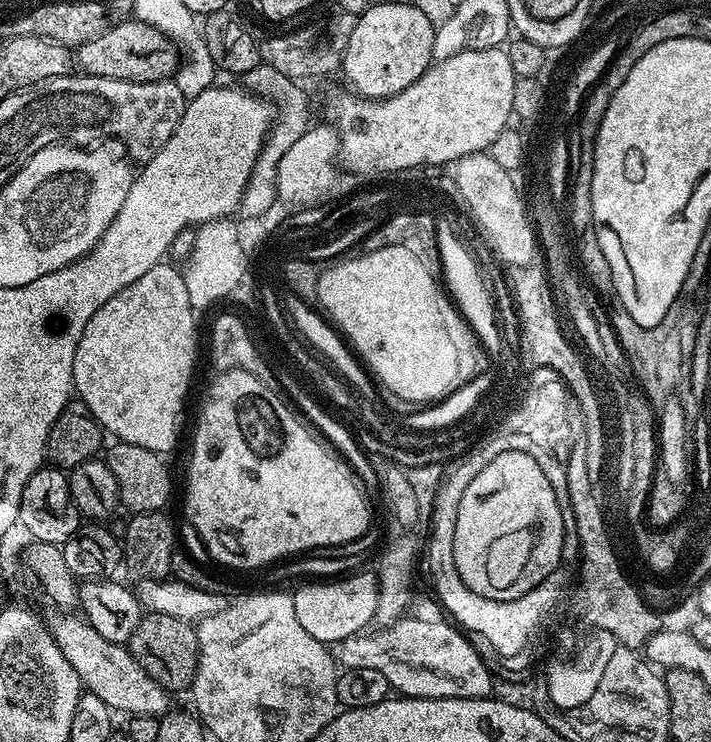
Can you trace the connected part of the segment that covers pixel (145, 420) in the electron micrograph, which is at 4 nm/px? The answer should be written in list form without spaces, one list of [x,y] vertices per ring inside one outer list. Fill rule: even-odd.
[[[161,262],[155,264],[150,270],[146,270],[146,274],[142,274],[142,278],[138,278],[138,282],[130,282],[130,286],[126,286],[118,294],[114,294],[114,298],[110,298],[110,302],[103,304],[94,314],[94,318],[90,318],[90,322],[86,322],[86,330],[82,330],[82,338],[78,342],[78,350],[74,354],[72,382],[79,403],[86,405],[88,415],[107,435],[109,432],[110,435],[116,436],[112,438],[121,444],[142,446],[146,450],[161,454],[167,454],[175,446],[176,439],[180,436],[180,411],[184,408],[184,399],[187,398],[188,387],[192,384],[192,371],[196,368],[196,316],[197,313],[190,306],[190,294],[186,294],[186,282],[181,269],[179,267],[171,268],[168,262]]]

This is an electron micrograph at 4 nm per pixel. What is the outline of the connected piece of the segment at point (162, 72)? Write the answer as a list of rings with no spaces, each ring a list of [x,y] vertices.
[[[135,18],[119,21],[102,35],[77,47],[74,52],[79,69],[89,76],[111,80],[152,84],[171,79],[179,71],[178,52],[170,44],[167,33]]]

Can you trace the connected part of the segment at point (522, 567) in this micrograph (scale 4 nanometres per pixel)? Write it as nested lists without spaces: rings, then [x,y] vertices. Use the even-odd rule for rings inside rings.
[[[524,452],[498,454],[495,460],[490,462],[490,466],[482,470],[482,474],[474,478],[474,482],[470,482],[470,486],[466,487],[466,492],[462,495],[462,502],[458,509],[458,518],[450,528],[450,535],[454,538],[454,562],[462,582],[466,582],[466,586],[470,586],[470,590],[474,590],[474,594],[482,594],[482,598],[523,601],[522,598],[527,592],[534,591],[556,567],[561,567],[560,555],[566,547],[566,540],[564,540],[564,516],[566,520],[566,512],[564,508],[563,512],[560,506],[562,506],[562,500],[551,489],[549,479],[542,474],[542,469],[537,462],[534,462],[534,458]]]

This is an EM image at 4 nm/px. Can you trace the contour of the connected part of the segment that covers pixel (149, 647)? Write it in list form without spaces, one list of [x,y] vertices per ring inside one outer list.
[[[148,612],[141,615],[138,626],[126,645],[128,653],[138,664],[169,694],[180,692],[191,685],[196,673],[196,659],[198,658],[198,642],[196,629],[191,623],[182,618],[170,618],[170,614]]]

